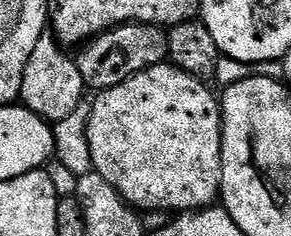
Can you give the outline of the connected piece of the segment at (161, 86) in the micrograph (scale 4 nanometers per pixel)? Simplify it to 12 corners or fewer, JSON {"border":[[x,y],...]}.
{"border":[[165,63],[95,94],[92,167],[137,211],[217,204],[217,94]]}

